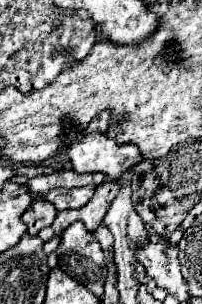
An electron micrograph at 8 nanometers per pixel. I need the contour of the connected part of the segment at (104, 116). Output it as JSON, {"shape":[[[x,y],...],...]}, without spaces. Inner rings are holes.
{"shape":[[[103,111],[103,113],[99,113],[99,115],[89,123],[87,131],[89,131],[89,133],[93,133],[93,131],[107,133],[107,127],[109,127],[109,111]]]}

